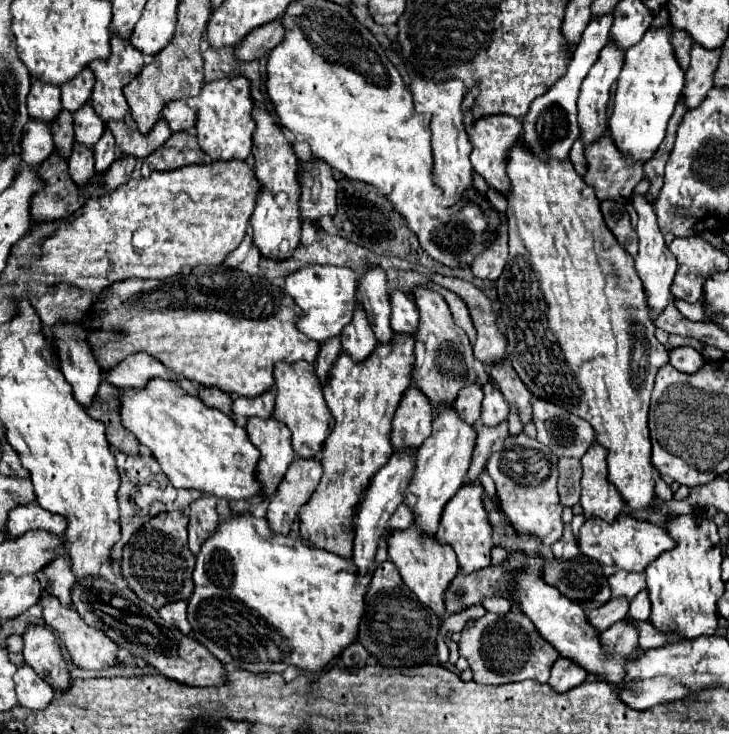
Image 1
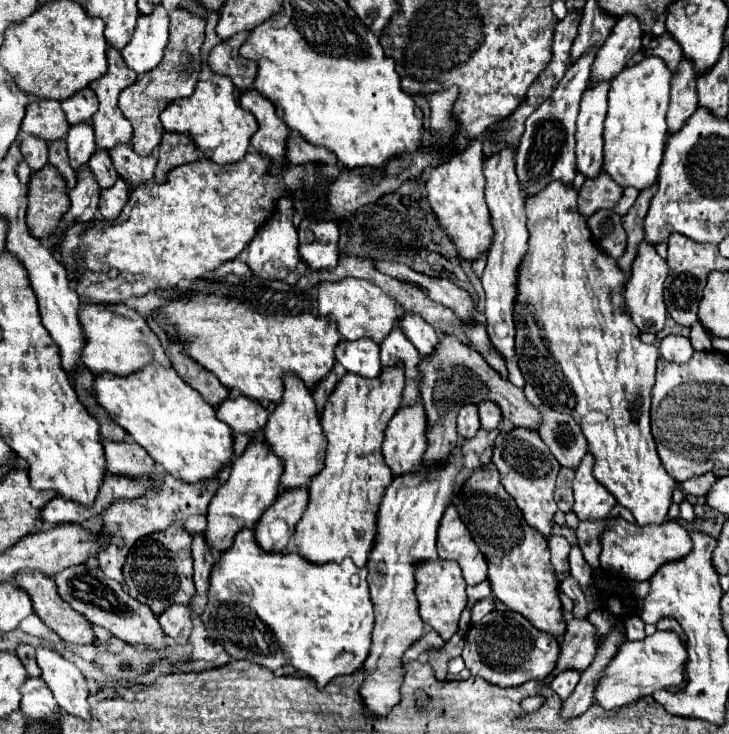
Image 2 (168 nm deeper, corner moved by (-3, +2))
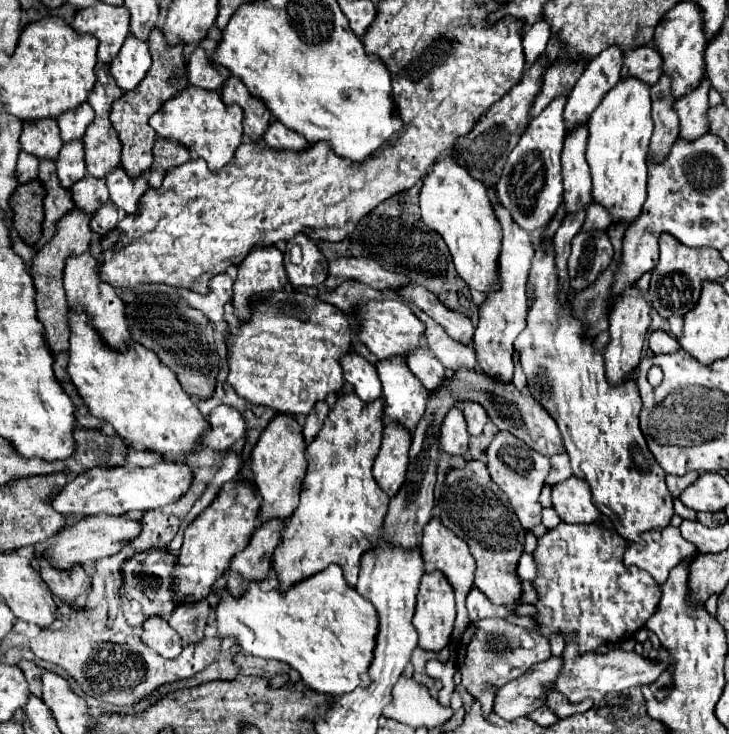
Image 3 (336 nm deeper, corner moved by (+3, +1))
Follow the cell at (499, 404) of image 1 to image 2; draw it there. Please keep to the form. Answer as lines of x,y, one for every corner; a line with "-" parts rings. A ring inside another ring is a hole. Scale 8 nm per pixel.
480,402
478,404
478,414
480,414
480,424
484,430
496,430
502,422
500,408
492,402

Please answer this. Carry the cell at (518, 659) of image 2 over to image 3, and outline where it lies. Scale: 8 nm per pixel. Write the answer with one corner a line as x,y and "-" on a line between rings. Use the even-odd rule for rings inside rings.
480,619
476,623
470,623
456,649
456,663
462,673
462,685
482,703
484,715
492,711
492,695
484,689
486,683
500,689
502,685
514,681
514,677
526,673
526,669
530,669
534,663
546,661
550,657
552,651
546,637
524,627
512,625
506,619

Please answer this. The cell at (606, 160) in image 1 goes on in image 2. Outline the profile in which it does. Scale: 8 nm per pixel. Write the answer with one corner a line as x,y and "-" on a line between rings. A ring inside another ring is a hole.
600,172
596,180
586,180
578,194
578,212
590,218
598,210
610,210
622,196
622,188
610,180
606,172

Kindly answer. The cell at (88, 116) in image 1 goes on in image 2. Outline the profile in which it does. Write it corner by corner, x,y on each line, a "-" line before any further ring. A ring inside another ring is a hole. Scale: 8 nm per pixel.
90,124
72,126
68,132
68,138
66,138
66,144
68,144
70,166
72,166
72,170
78,170
80,166
84,166
90,160
90,156
96,150

